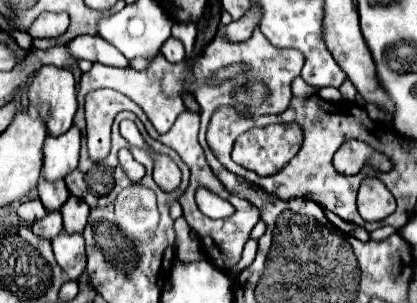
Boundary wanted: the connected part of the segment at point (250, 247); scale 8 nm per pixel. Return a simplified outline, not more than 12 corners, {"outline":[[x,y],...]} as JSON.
{"outline":[[250,238],[232,274],[244,270],[256,256],[258,242]]}

